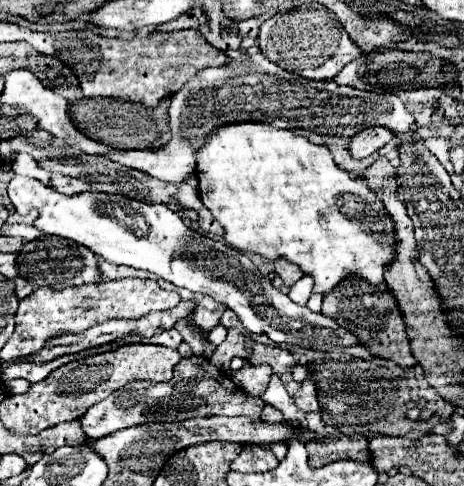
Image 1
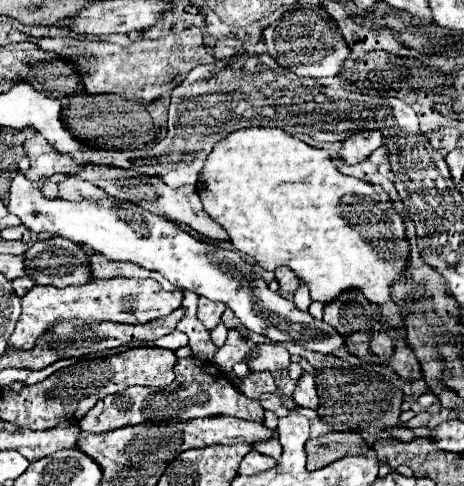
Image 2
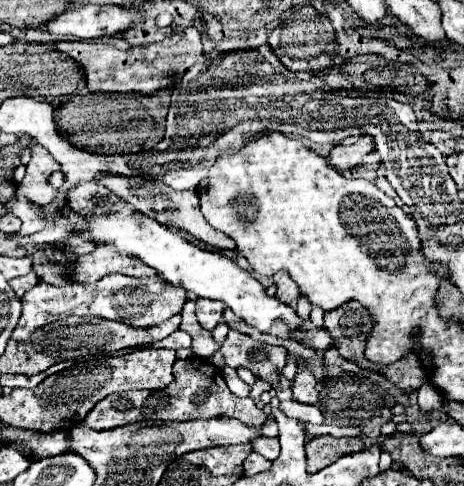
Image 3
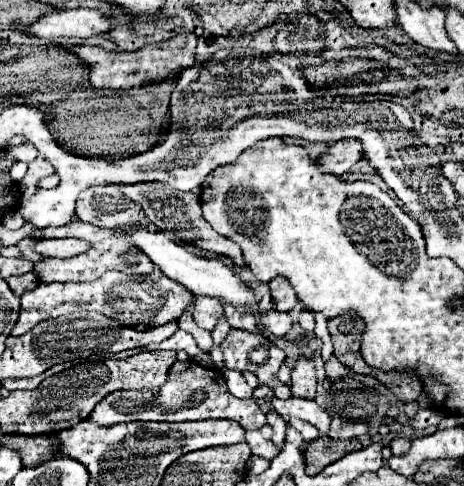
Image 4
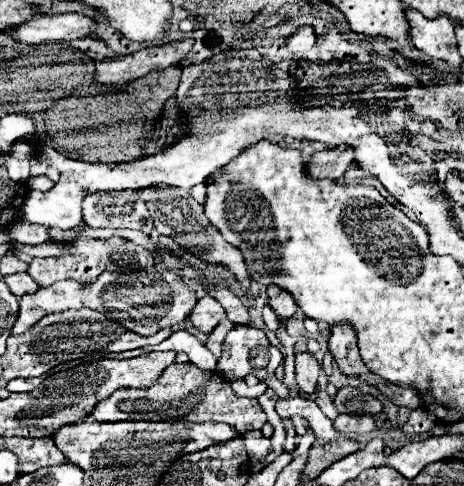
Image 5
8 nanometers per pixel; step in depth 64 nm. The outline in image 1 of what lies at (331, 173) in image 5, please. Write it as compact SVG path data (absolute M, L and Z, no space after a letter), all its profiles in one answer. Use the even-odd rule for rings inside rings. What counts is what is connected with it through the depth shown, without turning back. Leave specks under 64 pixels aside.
M376 126L376 128L366 128L362 132L358 132L356 136L352 136L348 152L352 158L360 160L360 158L368 158L370 154L378 152L386 142L390 142L394 136L392 132L388 132L388 128Z

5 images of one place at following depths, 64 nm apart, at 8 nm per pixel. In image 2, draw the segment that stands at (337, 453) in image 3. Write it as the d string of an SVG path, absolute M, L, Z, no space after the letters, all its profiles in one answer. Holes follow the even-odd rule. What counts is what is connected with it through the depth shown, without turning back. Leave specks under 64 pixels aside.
M360 436L360 444L356 444L356 446L344 446L344 444L324 446L324 444L320 444L320 440L308 440L306 452L308 452L308 466L306 468L318 470L318 468L324 468L324 466L340 460L342 456L368 452L368 444L362 440L362 436Z

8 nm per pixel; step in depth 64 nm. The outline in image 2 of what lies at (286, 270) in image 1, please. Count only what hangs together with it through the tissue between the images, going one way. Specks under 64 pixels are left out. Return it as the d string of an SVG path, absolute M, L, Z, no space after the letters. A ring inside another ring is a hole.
M278 268L276 270L276 280L280 284L280 294L282 296L292 296L296 288L300 286L300 280L296 280L296 274L290 268Z

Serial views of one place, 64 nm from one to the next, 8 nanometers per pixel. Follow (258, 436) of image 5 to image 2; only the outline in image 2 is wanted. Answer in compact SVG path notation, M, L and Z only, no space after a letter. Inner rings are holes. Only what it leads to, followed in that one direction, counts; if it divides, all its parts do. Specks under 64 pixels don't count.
M270 438L270 440L256 442L256 444L254 444L254 450L260 452L260 454L266 454L266 456L272 456L274 460L278 460L280 454L282 454L282 448L280 448L278 438Z

